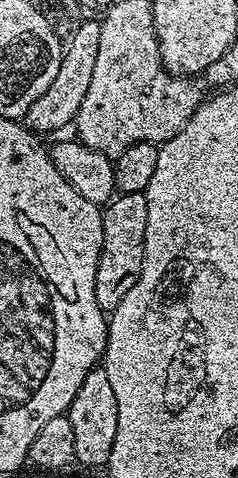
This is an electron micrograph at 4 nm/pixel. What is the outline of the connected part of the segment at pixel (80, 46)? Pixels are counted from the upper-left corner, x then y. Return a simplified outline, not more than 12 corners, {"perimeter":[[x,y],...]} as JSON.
{"perimeter":[[99,22],[66,39],[61,68],[22,116],[36,136],[72,125],[101,44]]}

